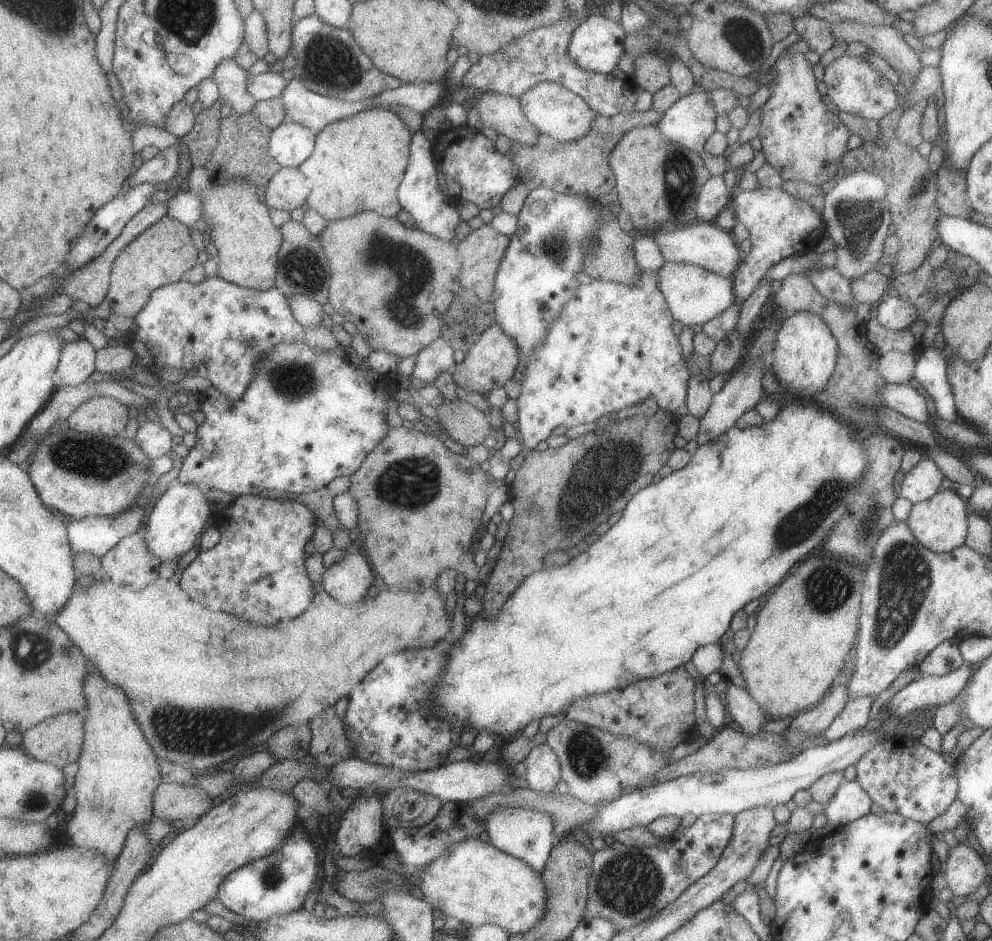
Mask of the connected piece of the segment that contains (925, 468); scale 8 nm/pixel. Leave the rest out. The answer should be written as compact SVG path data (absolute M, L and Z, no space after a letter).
M924 456L916 466L907 470L903 474L898 496L911 504L931 498L943 480L943 474L939 472L939 468L933 462L934 460Z

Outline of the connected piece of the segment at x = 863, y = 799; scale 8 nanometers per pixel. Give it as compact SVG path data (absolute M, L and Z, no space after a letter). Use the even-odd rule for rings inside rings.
M844 780L824 806L824 814L829 822L839 828L867 815L872 808L871 803L865 790L855 780Z

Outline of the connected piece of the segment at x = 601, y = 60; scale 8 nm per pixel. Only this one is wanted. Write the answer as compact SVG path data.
M589 15L571 32L567 54L575 62L575 66L579 66L583 70L608 74L616 72L618 60L624 52L623 40L625 40L625 32L618 22L602 15Z

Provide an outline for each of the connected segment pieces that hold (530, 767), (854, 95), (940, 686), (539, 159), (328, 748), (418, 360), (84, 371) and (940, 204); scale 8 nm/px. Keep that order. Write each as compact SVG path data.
M544 744L533 746L523 758L524 772L521 779L527 783L526 789L543 794L555 793L560 780L560 766L551 748Z
M842 54L825 66L822 82L827 88L827 97L839 111L878 122L897 107L897 96L889 81L865 59Z
M967 662L942 676L923 675L895 692L887 702L887 708L879 714L885 720L893 716L903 719L911 710L926 707L934 710L957 697L966 686L970 675L971 664Z
M652 110L632 112L623 111L611 117L595 116L589 134L584 140L554 141L545 135L539 138L533 146L527 147L511 141L509 158L519 172L519 183L528 190L545 187L559 194L585 194L591 199L603 204L611 213L617 214L620 207L617 201L614 175L608 166L609 151L613 150L621 136L636 127L645 127L659 122L663 116Z
M332 706L321 710L308 722L308 726L310 730L308 754L315 763L328 769L341 760L355 757L342 723L335 716Z
M438 337L415 356L411 375L425 384L431 384L439 372L451 372L454 369L456 364L453 355L454 351L447 340Z
M82 336L77 342L69 342L63 348L57 381L60 386L79 386L85 384L87 378L97 371L97 350L95 346Z
M944 139L940 148L944 150L944 159L936 171L937 195L935 206L943 215L966 219L972 208L967 202L965 171L963 168L955 170L951 166L951 162L947 158L947 146L945 146Z

